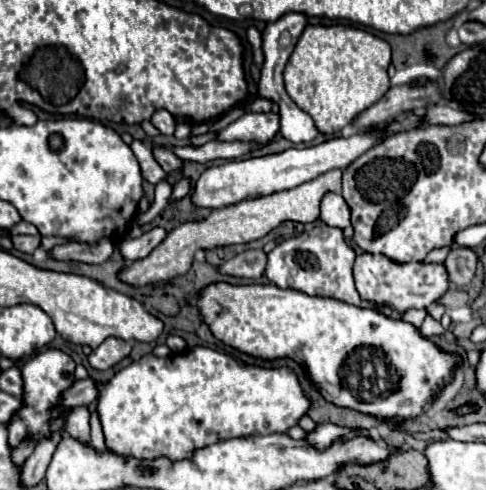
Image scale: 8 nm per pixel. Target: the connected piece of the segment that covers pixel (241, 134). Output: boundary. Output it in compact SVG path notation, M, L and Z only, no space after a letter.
M245 113L217 133L217 141L245 141L267 143L279 131L277 113Z

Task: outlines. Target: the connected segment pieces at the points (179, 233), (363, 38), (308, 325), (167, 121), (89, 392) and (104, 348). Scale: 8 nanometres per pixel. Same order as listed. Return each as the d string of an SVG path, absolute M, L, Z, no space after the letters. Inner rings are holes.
M331 169L323 175L319 175L313 181L307 181L295 189L281 191L281 193L271 193L263 195L257 199L249 199L249 203L241 201L223 209L213 209L205 219L199 221L187 221L173 229L167 239L155 247L145 259L137 259L131 265L123 267L119 271L119 279L129 285L151 285L159 281L169 281L173 277L185 275L191 269L193 257L199 249L217 249L217 247L229 247L237 243L251 243L257 241L265 235L269 235L275 227L279 227L285 221L295 221L295 223L313 223L321 215L321 199L325 193L341 193L342 191L341 169Z
M307 25L285 65L285 91L299 109L313 117L321 133L333 135L385 95L389 63L389 43L373 33L353 25Z
M211 283L199 291L197 309L211 333L225 345L261 359L293 357L307 367L309 377L327 401L373 417L417 419L425 415L433 397L451 381L453 365L459 363L457 357L439 351L405 321L393 321L375 309L361 309L337 299L311 297L295 289L279 289L271 283ZM361 345L381 351L389 363L391 375L397 377L395 387L373 401L361 401L361 397L353 395L351 389L343 385L341 377L345 357Z
M161 109L161 111L157 111L155 115L153 115L153 119L151 119L151 123L163 133L163 135L173 135L173 131L175 131L175 125L177 125L177 121L175 121L175 117L169 113L169 111L165 111L165 109Z
M85 379L85 381L77 381L73 385L73 389L67 389L65 391L65 405L69 407L93 407L95 405L95 399L97 399L97 389L95 389L95 383L93 379Z
M109 337L97 349L93 349L93 353L89 355L89 363L95 369L109 369L117 365L121 359L129 357L129 353L131 353L131 345L127 341L119 337Z

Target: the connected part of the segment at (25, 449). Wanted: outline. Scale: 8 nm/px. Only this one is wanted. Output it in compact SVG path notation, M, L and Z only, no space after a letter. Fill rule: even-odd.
M27 437L17 449L12 451L12 459L13 465L15 467L21 467L24 464L25 460L31 455L34 451L35 446L37 445L37 441L33 441L31 437Z

